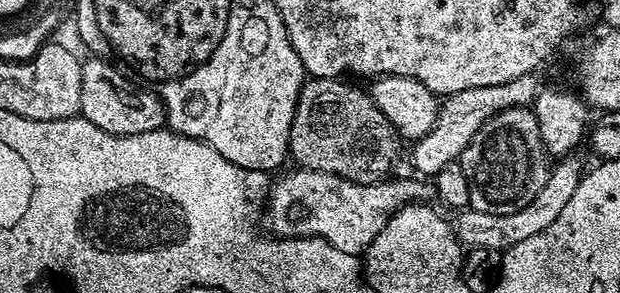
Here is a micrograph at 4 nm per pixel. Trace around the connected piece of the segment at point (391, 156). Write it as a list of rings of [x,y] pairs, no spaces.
[[[312,77],[305,80],[300,98],[294,111],[294,123],[290,127],[288,140],[288,153],[305,169],[322,171],[330,175],[338,175],[347,181],[359,185],[372,185],[376,181],[383,181],[396,165],[400,157],[402,138],[395,127],[378,111],[367,92],[359,93],[352,85],[347,85],[347,80],[334,77]]]

